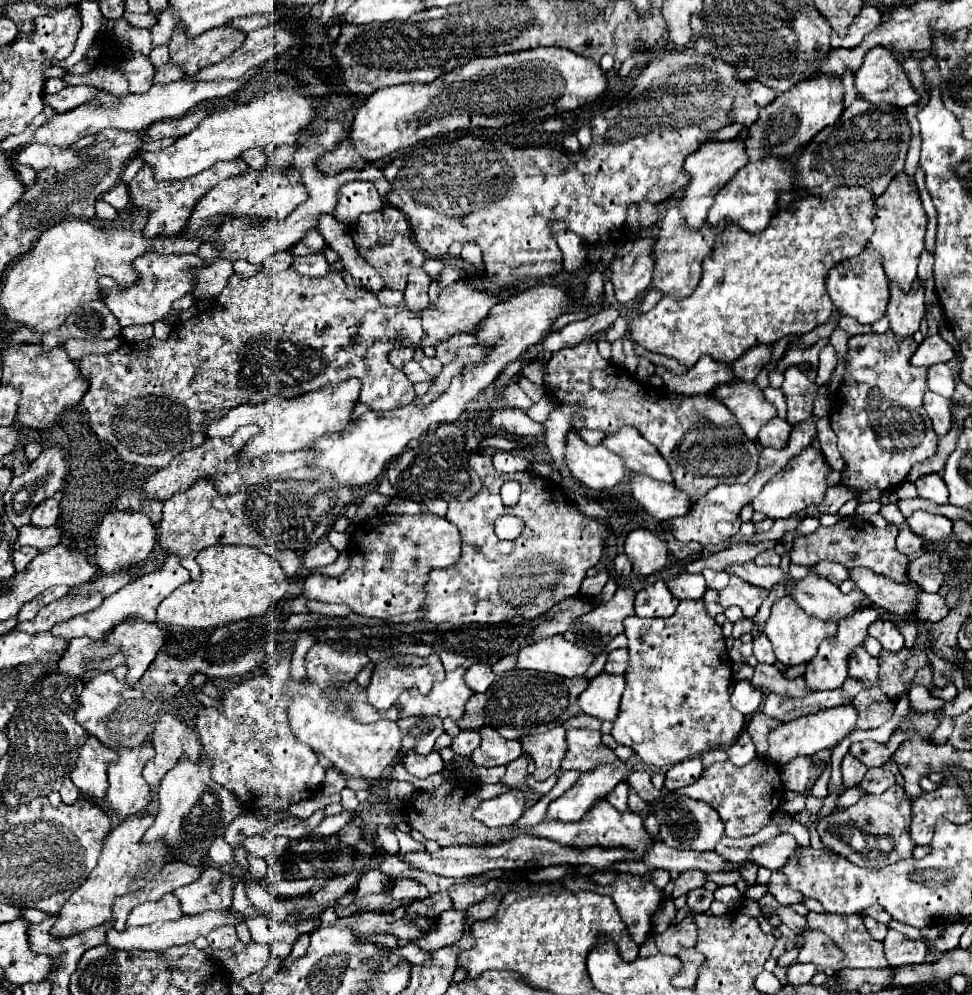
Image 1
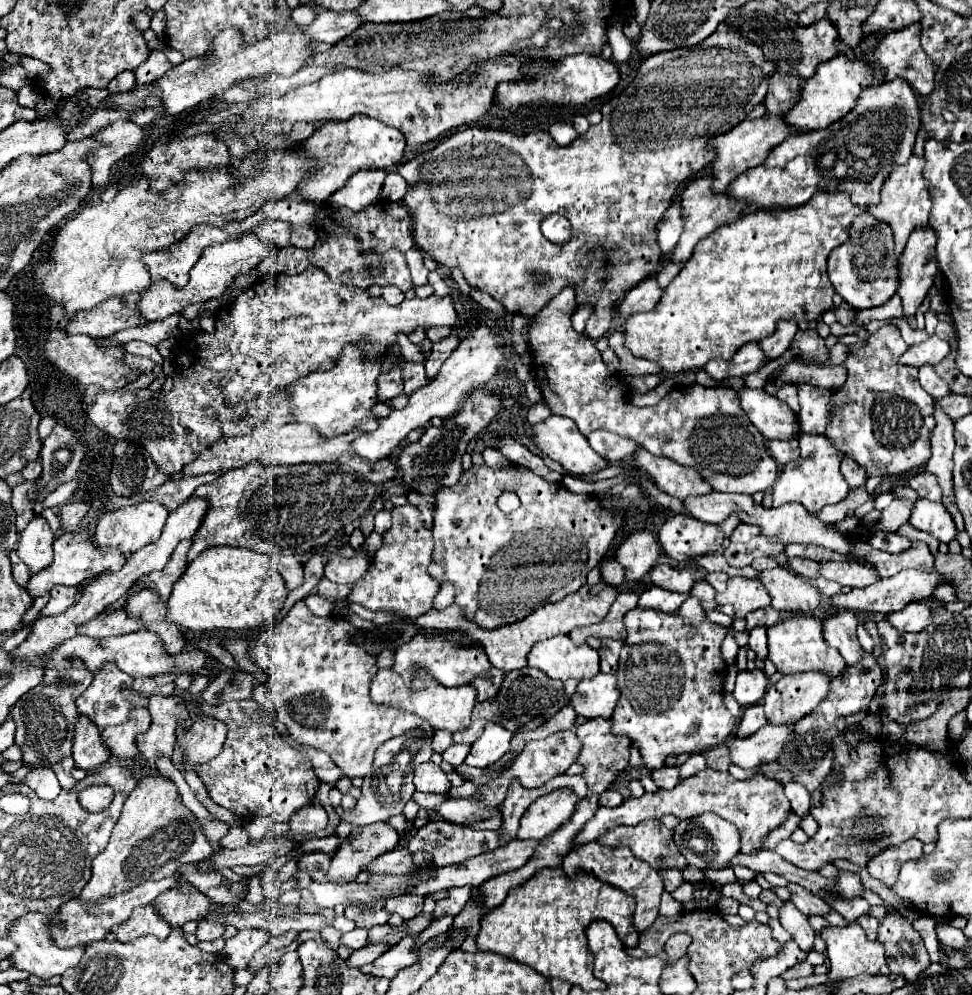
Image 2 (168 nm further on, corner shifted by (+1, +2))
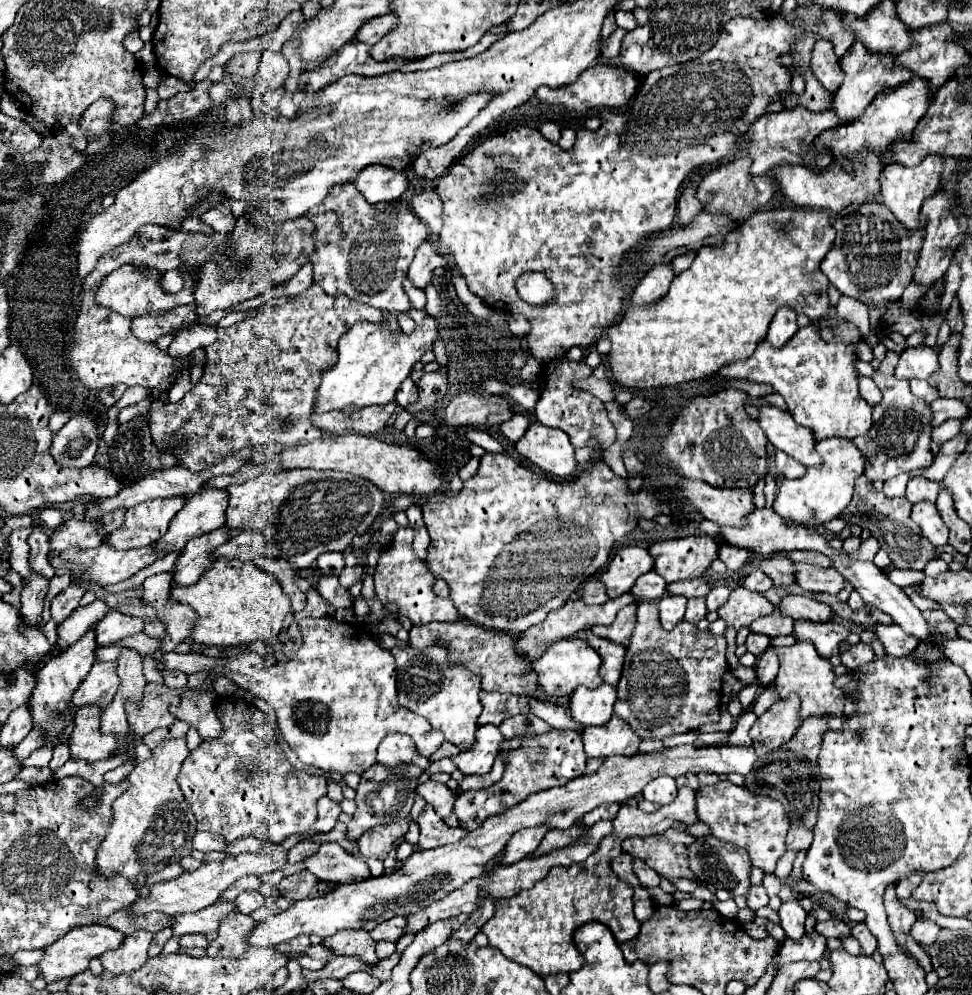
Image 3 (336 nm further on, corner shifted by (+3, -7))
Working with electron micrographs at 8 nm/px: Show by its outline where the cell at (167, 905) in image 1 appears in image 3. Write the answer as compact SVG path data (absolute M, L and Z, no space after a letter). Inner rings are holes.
M138 930L132 936L126 936L124 946L120 946L120 950L108 950L108 954L100 958L104 970L116 976L140 970L142 964L148 960L150 940L152 940L152 934L146 930Z

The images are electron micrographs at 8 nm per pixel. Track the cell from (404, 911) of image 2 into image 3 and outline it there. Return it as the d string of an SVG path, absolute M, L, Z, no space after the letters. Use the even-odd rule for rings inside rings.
M396 916L396 918L392 918L392 922L384 922L384 924L376 926L370 932L370 938L374 938L374 942L380 942L380 940L396 942L400 938L400 930L404 930L404 918Z

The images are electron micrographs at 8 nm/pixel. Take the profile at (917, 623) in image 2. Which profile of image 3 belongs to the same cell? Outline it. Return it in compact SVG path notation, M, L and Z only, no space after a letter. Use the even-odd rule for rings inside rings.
M880 624L880 626L874 628L874 632L876 632L878 640L884 644L884 650L886 650L888 656L896 656L896 658L908 656L918 646L916 638L912 638L910 634L906 634L896 624L892 624L892 626L882 626Z

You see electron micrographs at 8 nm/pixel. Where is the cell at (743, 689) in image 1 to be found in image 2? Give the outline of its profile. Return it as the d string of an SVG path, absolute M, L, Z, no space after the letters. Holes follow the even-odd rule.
M740 671L734 687L734 697L740 703L740 707L750 707L758 703L768 689L768 677L760 671Z

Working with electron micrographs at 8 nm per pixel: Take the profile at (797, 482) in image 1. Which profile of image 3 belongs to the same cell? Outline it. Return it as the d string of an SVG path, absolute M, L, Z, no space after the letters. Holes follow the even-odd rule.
M848 438L820 440L816 444L816 450L822 454L824 464L820 468L808 468L806 474L798 480L782 480L772 506L782 518L804 522L808 524L808 528L820 528L824 522L836 518L844 510L844 506L848 506L854 492L854 482L866 468L864 454Z

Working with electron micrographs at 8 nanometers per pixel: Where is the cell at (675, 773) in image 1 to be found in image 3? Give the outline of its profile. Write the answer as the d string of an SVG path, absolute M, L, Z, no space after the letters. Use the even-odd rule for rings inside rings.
M658 776L654 778L642 792L642 796L650 802L656 802L660 806L666 806L670 804L674 798L676 798L676 792L678 792L678 786L676 786L676 780L674 778L668 778L668 776Z

